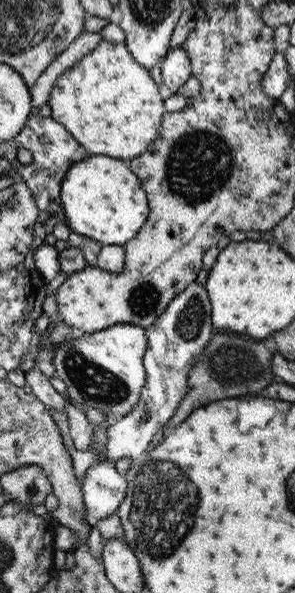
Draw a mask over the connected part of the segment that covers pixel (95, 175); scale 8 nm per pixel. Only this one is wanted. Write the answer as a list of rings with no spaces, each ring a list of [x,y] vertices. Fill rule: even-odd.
[[[104,155],[86,157],[66,171],[62,179],[61,201],[66,222],[72,231],[89,237],[102,245],[124,247],[136,237],[144,225],[148,213],[148,200],[138,176],[130,169],[129,163]]]

